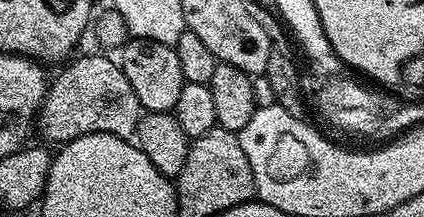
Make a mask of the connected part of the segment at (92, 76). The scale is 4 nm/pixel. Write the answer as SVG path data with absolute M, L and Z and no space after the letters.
M102 56L106 57L80 57L77 61L69 60L67 62L69 65L57 77L51 78L50 88L44 96L38 114L38 130L40 129L46 140L63 143L91 133L109 133L115 137L128 139L135 134L142 116L138 95L134 95L134 87L130 87L130 79L126 79L119 64L113 58L112 61L108 58L111 56Z

